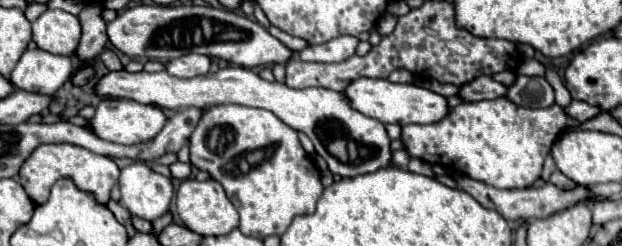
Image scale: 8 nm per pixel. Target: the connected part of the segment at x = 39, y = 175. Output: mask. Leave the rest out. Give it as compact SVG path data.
M44 143L44 145L38 145L32 151L32 155L24 161L24 165L20 167L18 179L20 179L20 185L26 189L26 193L30 195L30 199L34 203L44 203L48 199L48 195L50 195L50 187L60 177L74 179L74 183L76 183L78 189L94 193L100 203L108 203L110 189L118 181L118 175L120 175L120 169L118 169L118 165L114 163L112 157L92 153L92 151L88 151L88 149L80 147L80 145Z

